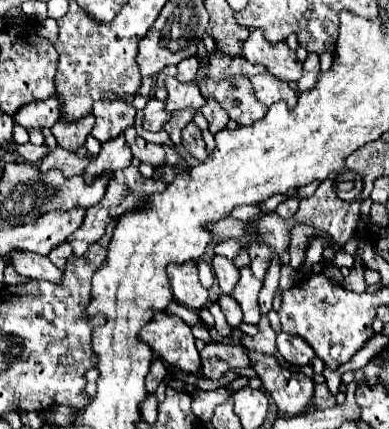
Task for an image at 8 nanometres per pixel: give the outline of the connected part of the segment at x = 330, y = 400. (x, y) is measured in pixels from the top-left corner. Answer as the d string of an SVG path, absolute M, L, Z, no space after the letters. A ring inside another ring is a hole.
M324 382L324 384L316 384L316 390L314 390L314 404L316 404L316 408L332 408L332 406L336 406L338 402L336 402L336 396L328 390L328 384Z

